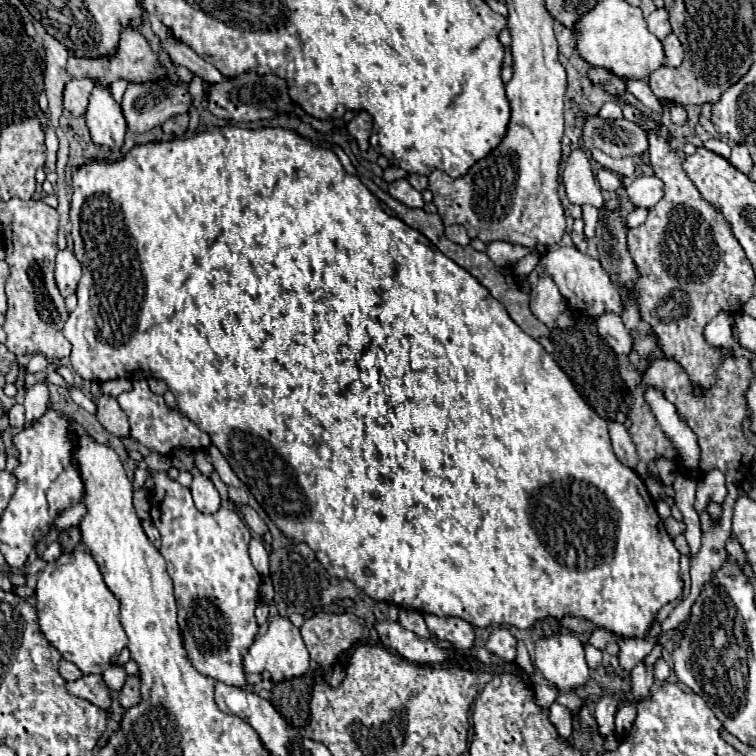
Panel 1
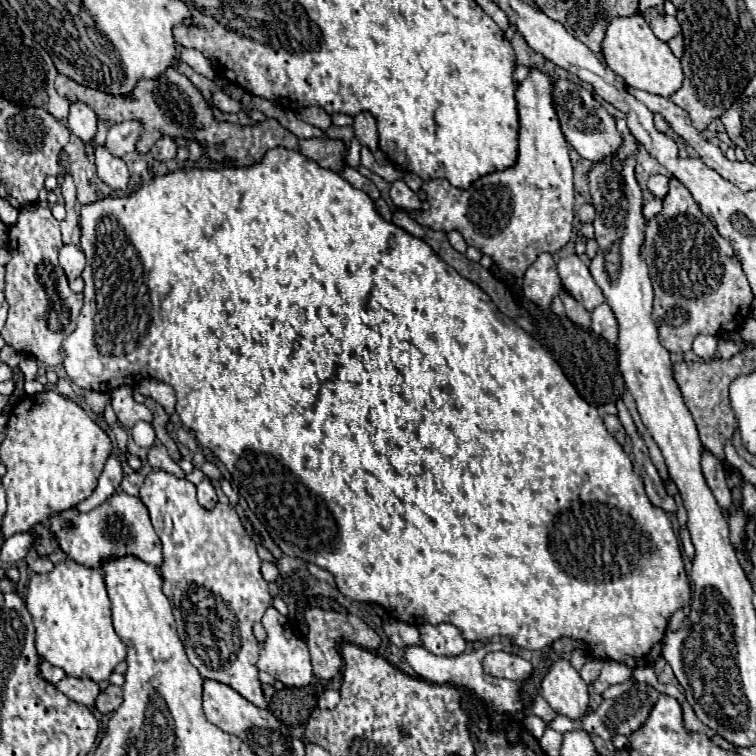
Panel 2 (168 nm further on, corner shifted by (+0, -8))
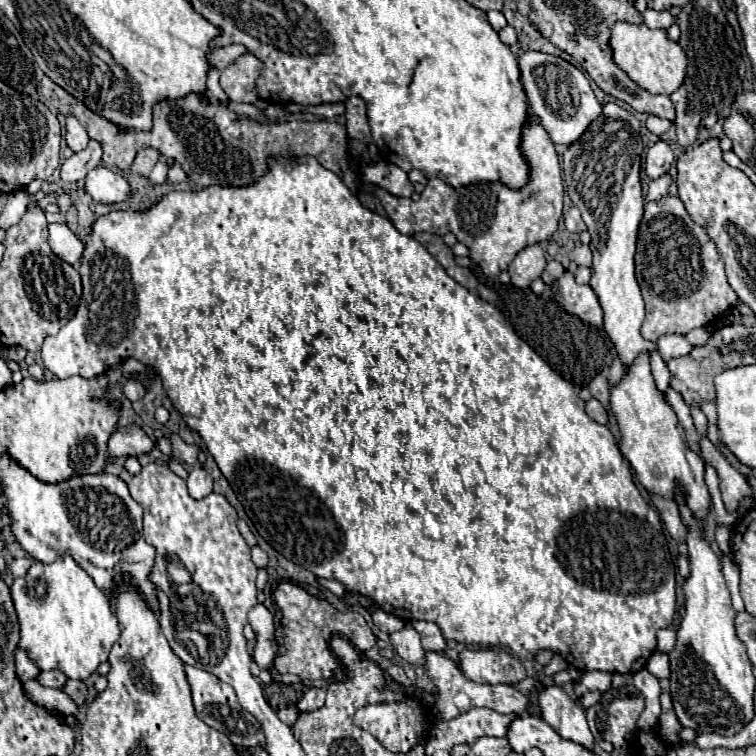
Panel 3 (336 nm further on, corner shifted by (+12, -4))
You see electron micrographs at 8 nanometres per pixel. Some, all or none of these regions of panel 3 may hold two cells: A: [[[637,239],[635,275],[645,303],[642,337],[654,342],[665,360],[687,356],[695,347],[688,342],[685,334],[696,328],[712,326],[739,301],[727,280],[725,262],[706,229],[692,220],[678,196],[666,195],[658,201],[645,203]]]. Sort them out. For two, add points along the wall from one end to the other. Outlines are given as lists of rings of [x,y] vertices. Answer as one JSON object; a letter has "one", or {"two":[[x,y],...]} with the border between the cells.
{"A":{"two":[[684,335],[679,333],[664,334],[655,343]]}}

